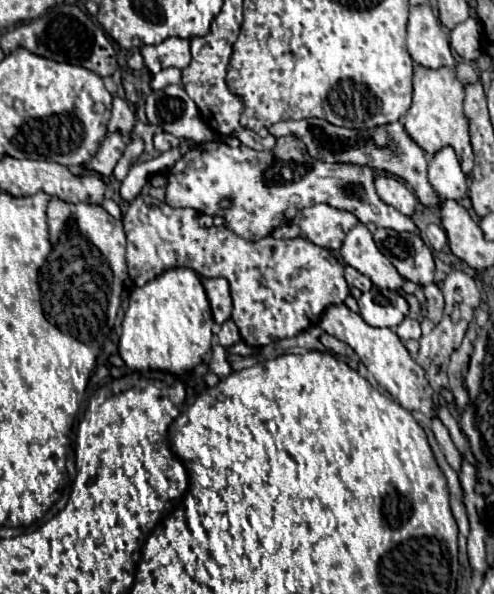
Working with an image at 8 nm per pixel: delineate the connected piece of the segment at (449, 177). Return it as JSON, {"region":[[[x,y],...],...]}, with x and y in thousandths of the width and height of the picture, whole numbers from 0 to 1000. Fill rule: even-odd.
{"region":[[[905,244],[868,261],[868,308],[897,335],[933,338],[945,325],[945,295],[933,288],[921,254]]]}

